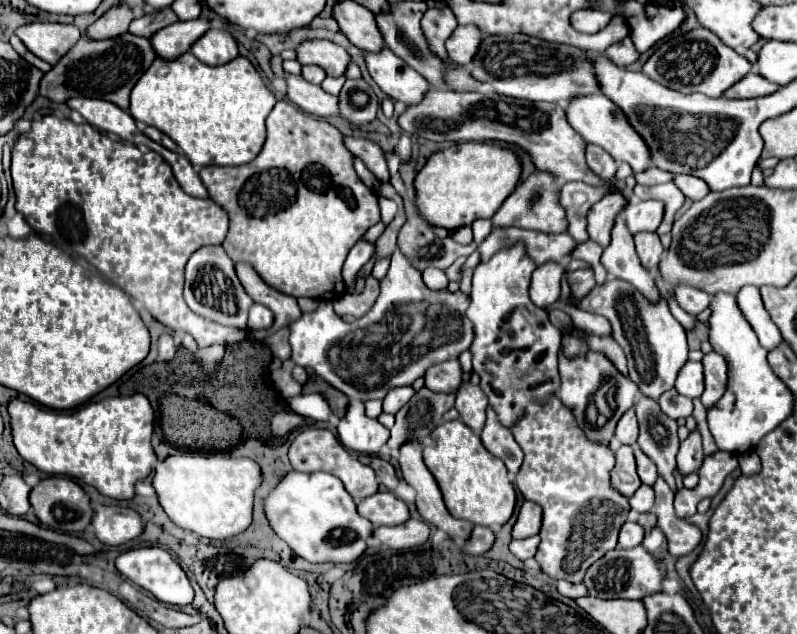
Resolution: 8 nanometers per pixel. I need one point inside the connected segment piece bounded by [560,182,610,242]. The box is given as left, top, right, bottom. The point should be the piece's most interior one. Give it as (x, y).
(577, 197)

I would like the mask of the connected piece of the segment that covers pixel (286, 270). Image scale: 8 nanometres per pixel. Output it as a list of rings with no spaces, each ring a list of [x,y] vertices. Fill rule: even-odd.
[[[278,102],[274,106],[274,110],[270,112],[268,120],[266,120],[266,126],[268,126],[268,136],[266,136],[266,142],[262,146],[262,152],[250,162],[250,164],[242,164],[242,166],[206,166],[200,170],[200,178],[204,182],[204,186],[208,188],[210,192],[210,198],[228,212],[228,218],[230,218],[230,226],[228,226],[228,234],[226,234],[226,240],[222,242],[226,254],[232,258],[232,260],[246,260],[250,262],[256,272],[272,286],[272,288],[278,288],[280,292],[284,294],[292,294],[296,298],[300,296],[308,296],[308,298],[316,298],[316,300],[338,300],[344,296],[346,292],[346,286],[342,282],[342,264],[350,252],[350,248],[366,234],[366,230],[370,226],[374,226],[376,222],[380,222],[380,208],[378,208],[378,196],[358,178],[358,174],[354,172],[354,166],[352,166],[352,154],[346,150],[344,142],[342,142],[342,134],[340,130],[336,130],[332,124],[328,124],[326,120],[317,120],[310,114],[304,114],[302,110],[298,110],[294,104],[290,102]],[[302,150],[308,152],[308,162],[314,162],[318,168],[318,174],[320,176],[310,176],[310,178],[302,178]]]

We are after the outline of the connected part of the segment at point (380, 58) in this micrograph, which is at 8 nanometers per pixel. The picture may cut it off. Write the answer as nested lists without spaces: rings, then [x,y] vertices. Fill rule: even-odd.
[[[390,48],[378,52],[364,52],[364,60],[370,76],[390,98],[408,104],[418,104],[430,84],[418,76],[402,58],[398,58]]]

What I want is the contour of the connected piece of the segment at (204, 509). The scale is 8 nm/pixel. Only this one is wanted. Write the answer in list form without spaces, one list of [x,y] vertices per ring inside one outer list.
[[[182,450],[156,464],[152,486],[168,518],[204,538],[230,538],[250,524],[254,490],[262,482],[260,466],[250,458],[228,458],[222,454],[200,454]]]

